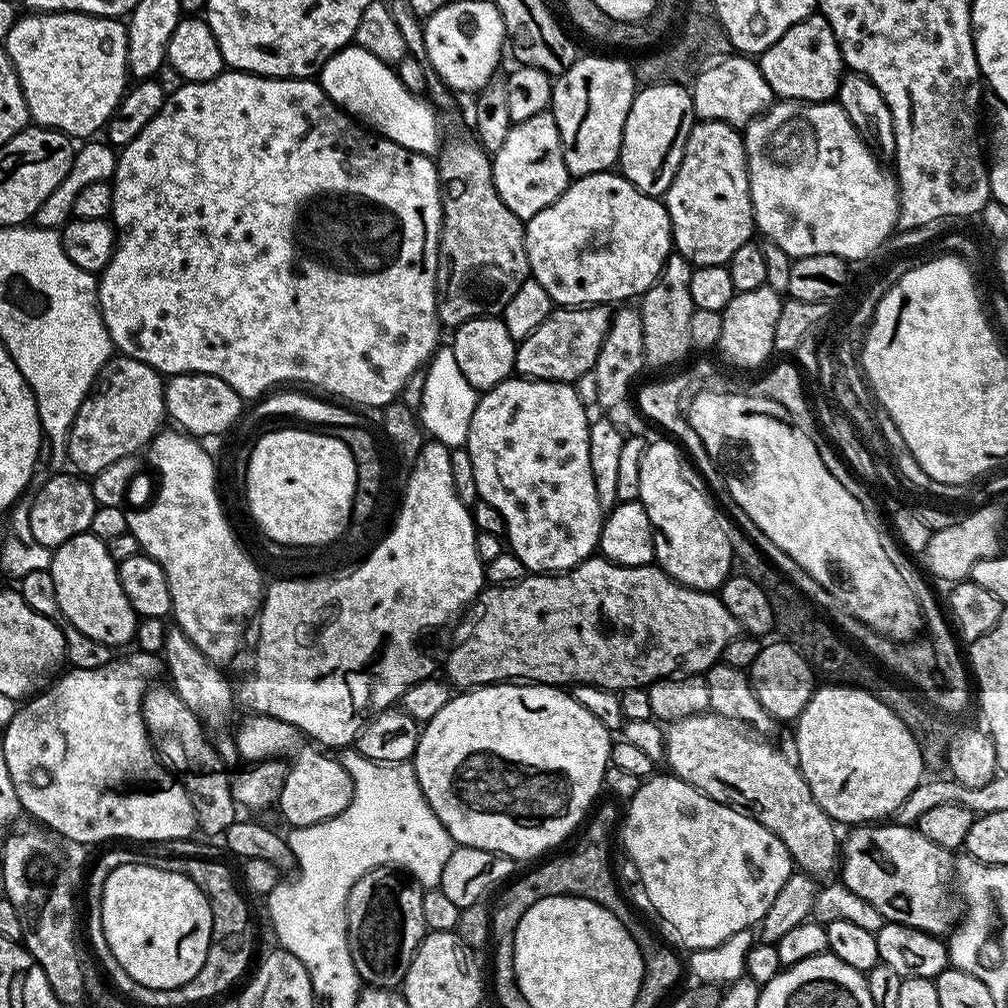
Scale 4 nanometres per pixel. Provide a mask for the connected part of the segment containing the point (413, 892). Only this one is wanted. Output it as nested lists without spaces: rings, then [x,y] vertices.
[[[391,866],[370,870],[365,876],[358,878],[358,882],[354,882],[348,895],[348,941],[354,966],[365,985],[393,990],[403,985],[406,970],[426,935],[422,918],[424,894],[425,889],[421,888],[418,881],[412,879],[407,872]]]

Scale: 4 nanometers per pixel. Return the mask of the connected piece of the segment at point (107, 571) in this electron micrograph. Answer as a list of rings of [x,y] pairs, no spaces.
[[[89,530],[55,549],[50,569],[59,615],[64,615],[69,620],[67,623],[86,634],[86,638],[94,638],[94,642],[102,642],[113,650],[119,649],[119,644],[133,643],[138,623],[137,614],[122,590],[122,582],[118,582],[117,563],[110,558],[107,543]]]

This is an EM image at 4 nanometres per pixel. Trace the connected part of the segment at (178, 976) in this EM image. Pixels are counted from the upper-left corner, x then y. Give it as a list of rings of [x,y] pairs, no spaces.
[[[119,864],[108,875],[98,901],[98,928],[110,946],[110,954],[134,982],[158,990],[180,988],[202,970],[208,948],[214,943],[210,902],[190,878],[152,864]]]

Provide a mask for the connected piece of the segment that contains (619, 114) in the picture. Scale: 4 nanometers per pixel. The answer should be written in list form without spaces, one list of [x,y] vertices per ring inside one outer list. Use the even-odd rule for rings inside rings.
[[[581,55],[552,85],[550,111],[562,138],[562,154],[569,177],[579,178],[617,167],[622,134],[638,85],[631,63],[615,60],[615,55]]]

